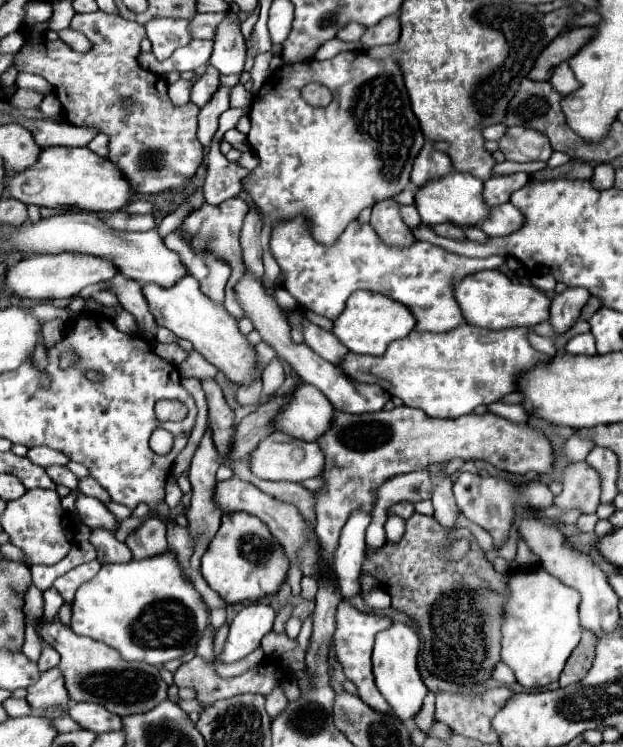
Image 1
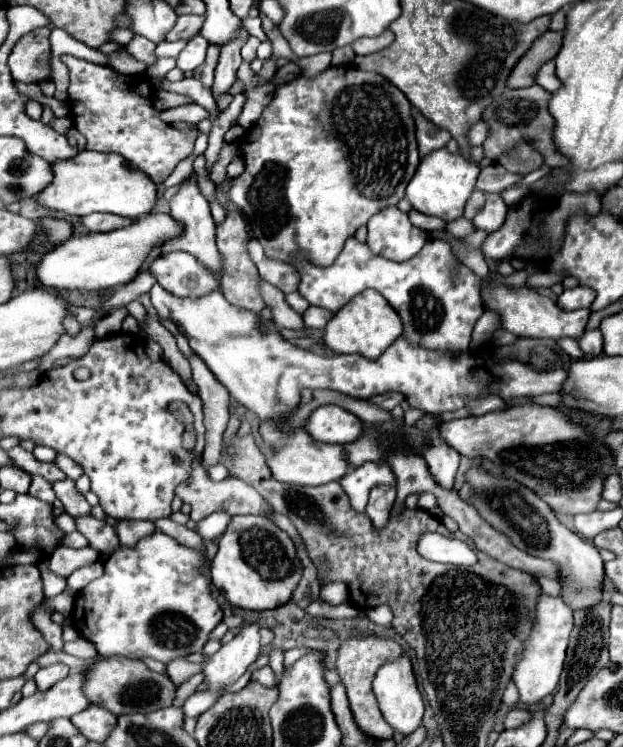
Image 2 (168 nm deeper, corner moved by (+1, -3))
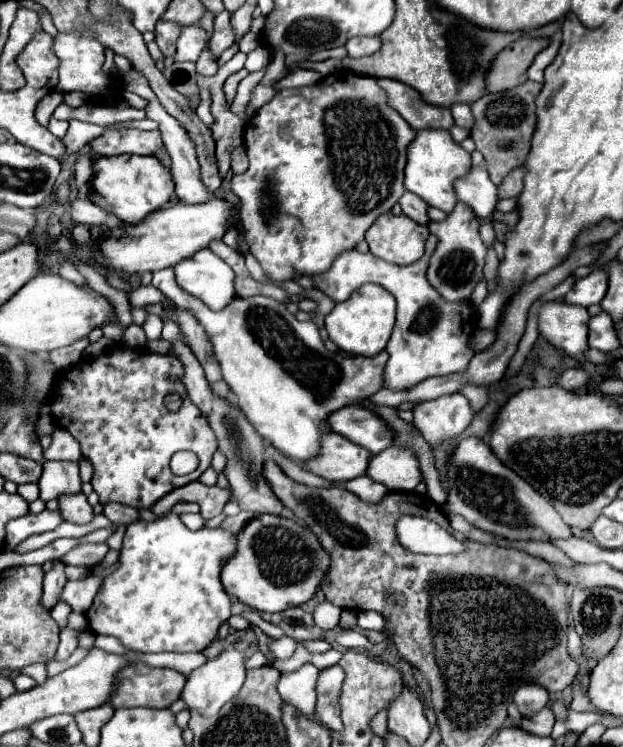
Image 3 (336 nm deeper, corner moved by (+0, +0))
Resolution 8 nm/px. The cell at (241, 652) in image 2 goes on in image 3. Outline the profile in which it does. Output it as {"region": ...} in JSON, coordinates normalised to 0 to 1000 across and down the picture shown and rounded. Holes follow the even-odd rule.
{"region":[[[384,869],[358,871],[352,880],[332,885],[300,906],[300,917],[291,933],[303,949],[319,949],[319,954],[339,957],[348,954],[371,933],[377,933],[377,928],[384,928],[390,912],[393,912],[393,874]]]}

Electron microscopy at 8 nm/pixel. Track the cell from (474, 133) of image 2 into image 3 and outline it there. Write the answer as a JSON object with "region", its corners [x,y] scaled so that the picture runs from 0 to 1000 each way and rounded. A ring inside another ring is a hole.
{"region":[[[734,138],[734,141],[724,143],[724,151],[727,151],[727,159],[730,159],[730,167],[737,167],[740,173],[750,173],[750,175],[759,173],[759,167],[762,167],[762,157],[759,157],[753,141]]]}

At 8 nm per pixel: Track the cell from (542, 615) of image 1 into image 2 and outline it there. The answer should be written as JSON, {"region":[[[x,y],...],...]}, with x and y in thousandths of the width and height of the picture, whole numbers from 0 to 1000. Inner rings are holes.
{"region":[[[870,795],[864,803],[857,841],[851,846],[851,854],[844,857],[844,870],[838,873],[838,881],[828,889],[828,897],[822,905],[822,910],[835,926],[835,940],[860,942],[896,918],[915,846],[918,846],[918,814],[909,811],[899,801]]]}

